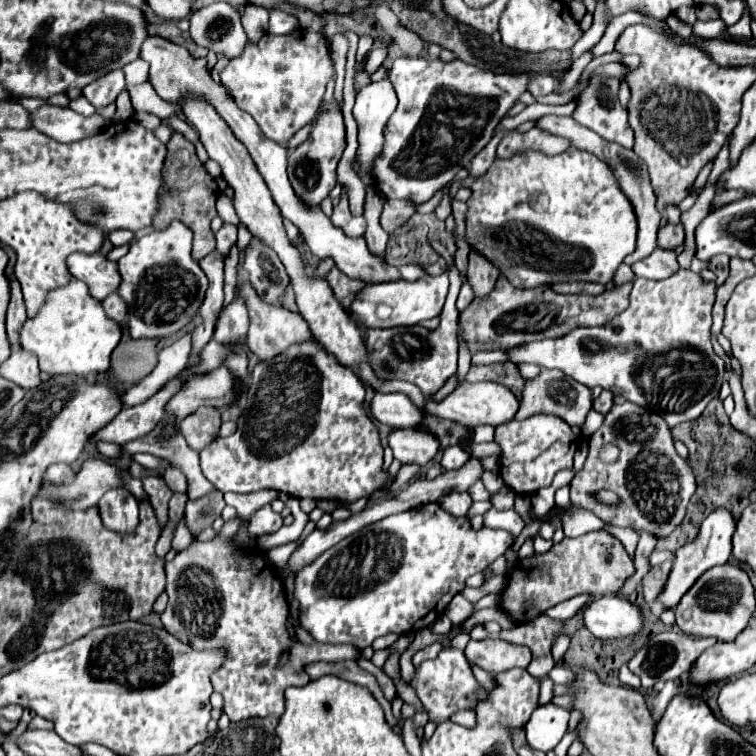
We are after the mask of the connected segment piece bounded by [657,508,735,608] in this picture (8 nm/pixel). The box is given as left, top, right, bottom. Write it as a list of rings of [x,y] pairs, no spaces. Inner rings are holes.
[[[719,508],[715,512],[711,512],[705,522],[701,524],[701,532],[699,536],[685,544],[683,548],[679,548],[675,552],[675,560],[673,560],[673,568],[671,568],[671,574],[669,574],[669,580],[665,584],[665,588],[661,590],[661,594],[657,596],[657,600],[663,604],[663,608],[675,608],[681,600],[681,596],[695,584],[695,580],[707,572],[709,568],[713,566],[719,566],[719,564],[727,564],[729,558],[731,558],[731,536],[735,532],[735,520],[731,516],[731,512]]]

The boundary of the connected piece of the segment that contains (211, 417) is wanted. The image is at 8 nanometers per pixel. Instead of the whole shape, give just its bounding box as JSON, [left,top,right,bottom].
[181,408,221,450]

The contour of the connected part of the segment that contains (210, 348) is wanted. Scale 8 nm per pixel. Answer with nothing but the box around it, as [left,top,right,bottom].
[189,340,227,374]

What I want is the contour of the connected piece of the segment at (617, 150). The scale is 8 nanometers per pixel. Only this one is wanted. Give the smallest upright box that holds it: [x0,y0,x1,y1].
[537,116,661,264]

